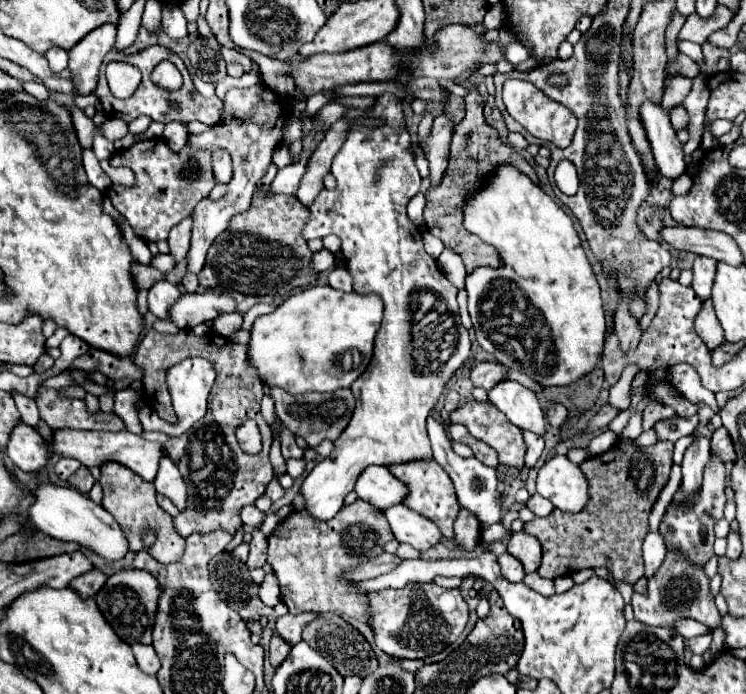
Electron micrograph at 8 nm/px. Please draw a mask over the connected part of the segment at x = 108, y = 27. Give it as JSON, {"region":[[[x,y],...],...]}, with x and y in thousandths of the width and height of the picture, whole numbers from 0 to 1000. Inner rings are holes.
{"region":[[[141,35],[119,46],[114,58],[109,58],[103,66],[92,72],[92,104],[98,110],[98,118],[103,121],[106,138],[127,133],[133,115],[133,95],[141,78],[151,69],[154,52],[157,40],[151,35]]]}

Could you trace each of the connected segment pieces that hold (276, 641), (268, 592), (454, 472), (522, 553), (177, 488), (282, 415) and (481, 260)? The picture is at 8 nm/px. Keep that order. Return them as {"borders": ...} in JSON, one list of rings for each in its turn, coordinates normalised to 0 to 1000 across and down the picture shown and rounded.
{"borders":[[[[369,914],[366,922],[363,922],[363,931],[361,931],[361,954],[363,954],[363,960],[366,963],[377,960],[377,951],[382,951],[382,945],[387,945],[387,928]]],[[[366,824],[358,827],[358,830],[353,833],[353,839],[350,839],[350,844],[347,844],[347,859],[350,859],[353,870],[355,870],[355,873],[363,873],[363,876],[366,876],[369,870],[377,867],[377,862],[374,862],[371,830],[366,830]]],[[[580,599],[572,602],[572,622],[575,622],[575,631],[578,631],[580,660],[605,686],[610,709],[613,709],[615,729],[629,735],[629,738],[634,738],[634,744],[639,744],[639,749],[645,755],[645,767],[653,758],[669,752],[669,746],[672,746],[672,726],[666,723],[666,683],[664,683],[664,674],[655,674],[655,671],[645,669],[639,660],[618,660],[618,657],[613,657],[607,651],[607,646],[605,646],[605,637],[599,634],[599,625],[597,625],[594,614]]],[[[685,767],[685,775],[680,781],[680,795],[701,810],[706,827],[720,824],[725,813],[725,784],[720,775],[709,772],[706,767]]],[[[218,657],[216,671],[213,671],[213,683],[205,695],[209,707],[225,716],[240,733],[247,736],[251,731],[251,700],[237,677],[237,671],[232,669],[232,663],[227,663],[227,657]]],[[[366,559],[363,571],[369,576],[369,591],[371,591],[371,602],[395,625],[409,631],[409,637],[414,643],[425,643],[430,634],[441,631],[441,634],[452,634],[457,628],[457,622],[462,620],[462,614],[468,611],[473,591],[476,591],[476,573],[473,565],[468,559],[457,559],[441,568],[430,568],[430,565],[412,565],[412,568],[387,568],[379,565],[377,559]]],[[[631,130],[631,135],[623,138],[623,150],[626,150],[626,164],[618,173],[618,179],[613,179],[610,193],[607,193],[602,242],[599,242],[591,265],[586,271],[575,271],[575,277],[570,280],[570,285],[572,285],[570,326],[580,340],[591,343],[599,357],[605,357],[607,363],[613,363],[621,372],[626,392],[634,392],[642,383],[669,386],[672,372],[669,372],[669,363],[658,352],[650,352],[642,340],[634,340],[621,329],[618,288],[623,288],[623,282],[629,282],[629,271],[634,271],[634,265],[645,265],[645,259],[650,259],[650,254],[655,254],[655,248],[661,248],[661,242],[666,242],[666,236],[688,236],[696,248],[714,256],[717,265],[723,265],[723,256],[720,256],[714,239],[706,236],[701,231],[701,225],[693,222],[685,210],[674,207],[666,187],[650,176],[647,144],[639,130]]]]}

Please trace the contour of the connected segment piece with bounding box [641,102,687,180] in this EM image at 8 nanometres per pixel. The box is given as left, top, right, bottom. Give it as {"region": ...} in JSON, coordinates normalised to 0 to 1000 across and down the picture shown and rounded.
{"region":[[[865,147],[859,153],[859,173],[886,254],[894,254],[897,259],[908,259],[910,254],[916,254],[921,248],[921,233],[913,205],[908,202],[908,190],[897,176],[897,167],[883,150]]]}

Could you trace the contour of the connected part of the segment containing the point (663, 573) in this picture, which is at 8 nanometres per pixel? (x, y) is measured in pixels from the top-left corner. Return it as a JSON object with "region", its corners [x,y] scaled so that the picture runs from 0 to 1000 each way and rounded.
{"region":[[[905,793],[894,795],[886,818],[881,821],[881,830],[875,830],[875,836],[867,836],[867,853],[849,856],[849,882],[854,896],[889,905],[902,905],[913,890],[929,890],[956,911],[966,896],[956,859],[950,856],[950,833],[945,821],[924,813],[924,807],[910,801]]]}

